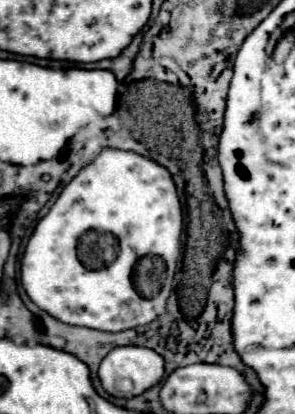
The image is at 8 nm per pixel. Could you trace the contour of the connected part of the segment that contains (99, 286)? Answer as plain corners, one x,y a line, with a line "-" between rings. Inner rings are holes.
107,147
95,157
93,163
83,167
79,175
71,179
71,183
63,187
55,205
37,223
21,259
21,283
39,309
67,325
111,333
147,325
165,311
167,297
173,290
173,279
183,245
182,232
181,203
169,171
133,151
115,151

